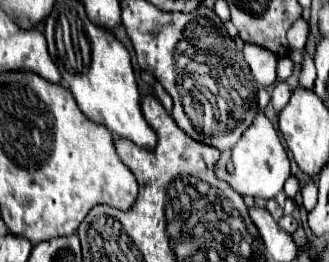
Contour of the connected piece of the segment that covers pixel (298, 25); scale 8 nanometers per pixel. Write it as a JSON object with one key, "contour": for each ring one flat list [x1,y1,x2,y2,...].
{"contour":[[297,20,289,30,289,48,291,50,303,50,305,42,307,42,307,34,309,34,307,22,305,20]]}

